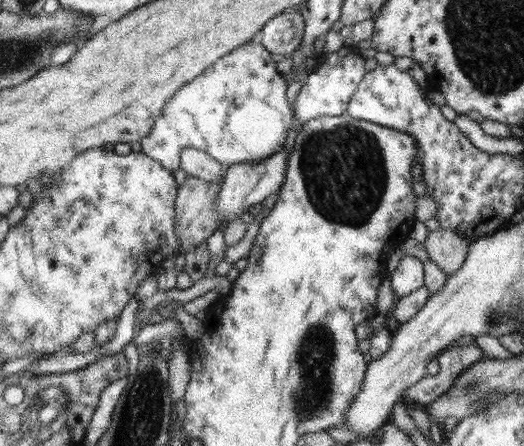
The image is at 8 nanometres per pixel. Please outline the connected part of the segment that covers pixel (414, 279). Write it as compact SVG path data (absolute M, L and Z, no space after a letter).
M405 256L391 274L391 286L398 298L410 295L423 286L424 263L419 257Z

